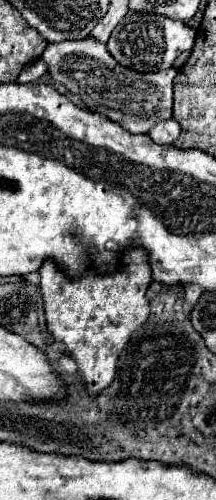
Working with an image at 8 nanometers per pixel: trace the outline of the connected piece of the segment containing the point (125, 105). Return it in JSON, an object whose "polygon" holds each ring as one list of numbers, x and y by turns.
{"polygon":[[95,40,59,42,49,44,41,56,47,64,47,72,53,82,65,86,71,94,77,94,83,104,103,114,105,118,121,124,131,134,147,134,157,122,169,120,173,110,173,80,177,70,167,68,155,74,141,74,115,62,107,46]]}

